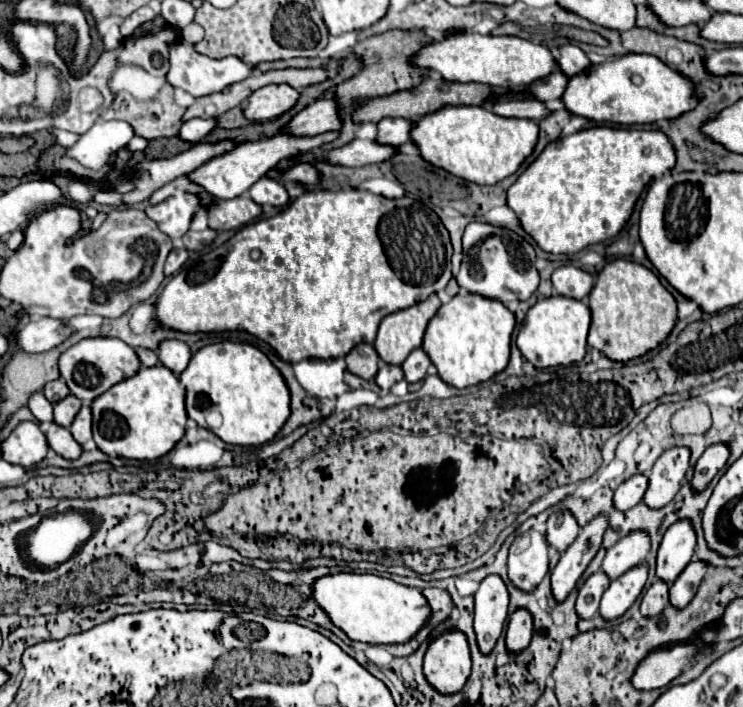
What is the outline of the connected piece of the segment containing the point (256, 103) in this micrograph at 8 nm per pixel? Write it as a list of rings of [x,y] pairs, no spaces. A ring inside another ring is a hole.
[[[289,84],[263,86],[251,94],[251,102],[245,108],[245,116],[255,122],[273,120],[295,106],[299,92]]]

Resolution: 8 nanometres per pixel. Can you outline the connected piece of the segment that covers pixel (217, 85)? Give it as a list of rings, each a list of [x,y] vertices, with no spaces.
[[[179,40],[177,44],[173,44],[171,48],[171,70],[169,70],[169,84],[175,88],[181,88],[185,92],[189,92],[191,96],[207,96],[213,92],[221,92],[227,86],[241,82],[245,78],[249,78],[255,72],[253,64],[245,64],[243,60],[239,60],[237,56],[227,56],[221,60],[213,60],[207,56],[201,56],[189,42]]]

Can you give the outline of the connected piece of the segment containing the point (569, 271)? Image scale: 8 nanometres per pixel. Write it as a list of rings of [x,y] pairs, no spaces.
[[[577,266],[557,268],[551,276],[551,282],[553,282],[553,288],[557,294],[567,296],[567,298],[575,298],[575,300],[587,298],[593,288],[593,276]]]

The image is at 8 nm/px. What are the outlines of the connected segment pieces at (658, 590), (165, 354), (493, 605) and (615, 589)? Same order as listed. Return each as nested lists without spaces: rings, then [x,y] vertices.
[[[657,580],[643,596],[641,600],[641,614],[645,618],[653,618],[657,614],[663,612],[663,608],[669,604],[669,586],[661,584],[661,580]]]
[[[165,340],[159,344],[157,356],[163,366],[167,366],[175,376],[179,376],[191,360],[191,350],[181,340]]]
[[[487,576],[475,594],[475,634],[481,654],[491,654],[503,632],[509,594],[499,576]]]
[[[645,566],[631,568],[629,572],[625,572],[625,576],[621,576],[621,580],[613,580],[601,598],[599,614],[605,620],[615,620],[623,616],[631,608],[631,604],[637,600],[637,596],[641,594],[645,580],[647,580]]]

